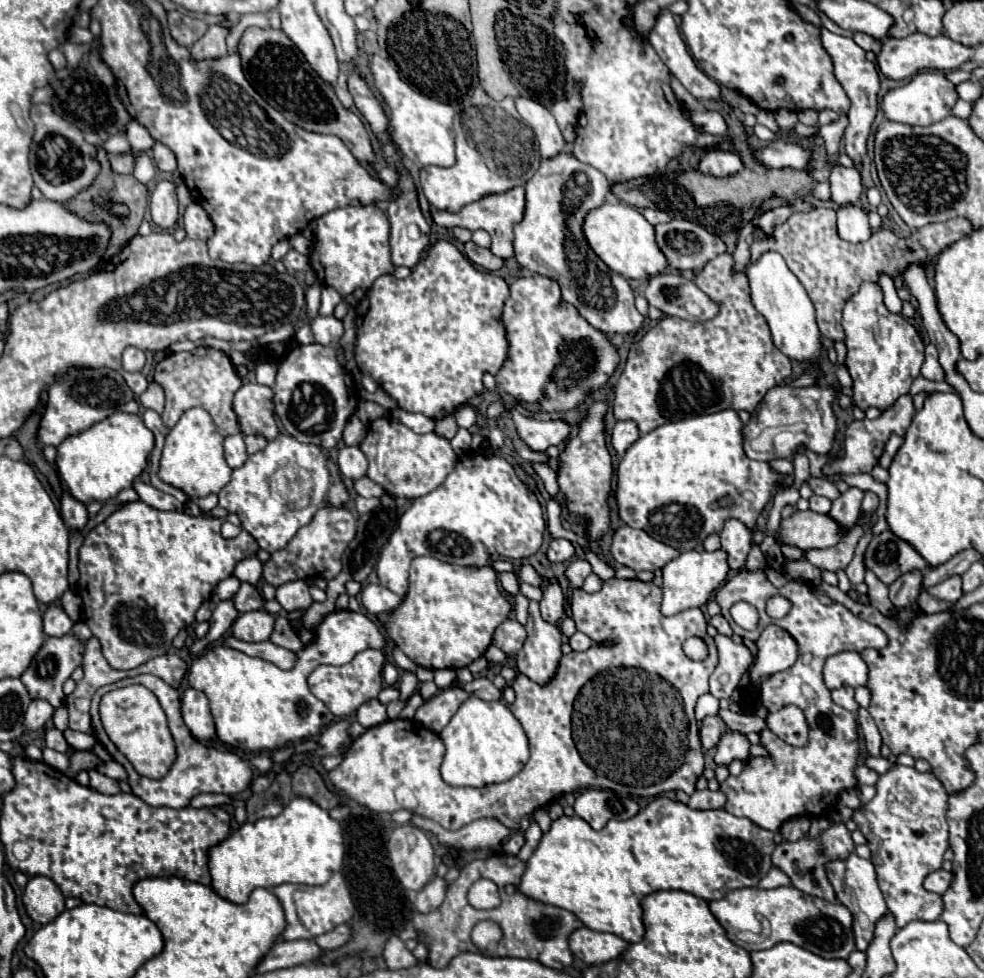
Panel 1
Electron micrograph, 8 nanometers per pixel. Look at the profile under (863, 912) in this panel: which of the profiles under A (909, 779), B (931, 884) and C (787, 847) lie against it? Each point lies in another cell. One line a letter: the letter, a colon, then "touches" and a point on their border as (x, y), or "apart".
A: touches (878, 884)
B: apart
C: touches (828, 877)

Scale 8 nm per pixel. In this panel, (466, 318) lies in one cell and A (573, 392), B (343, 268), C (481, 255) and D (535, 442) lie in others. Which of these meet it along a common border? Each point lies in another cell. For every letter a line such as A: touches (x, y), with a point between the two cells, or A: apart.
A: touches (505, 331)
B: touches (376, 279)
C: touches (475, 264)
D: touches (482, 379)

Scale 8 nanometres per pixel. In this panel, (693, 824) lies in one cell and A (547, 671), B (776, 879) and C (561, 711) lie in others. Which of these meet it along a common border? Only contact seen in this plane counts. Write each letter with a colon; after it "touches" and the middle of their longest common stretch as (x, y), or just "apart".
A: apart
B: touches (763, 876)
C: touches (658, 795)

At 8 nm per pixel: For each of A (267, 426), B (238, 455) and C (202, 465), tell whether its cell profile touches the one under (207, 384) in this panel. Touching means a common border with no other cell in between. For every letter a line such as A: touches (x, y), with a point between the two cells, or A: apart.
A: touches (234, 409)
B: touches (231, 434)
C: touches (206, 412)

